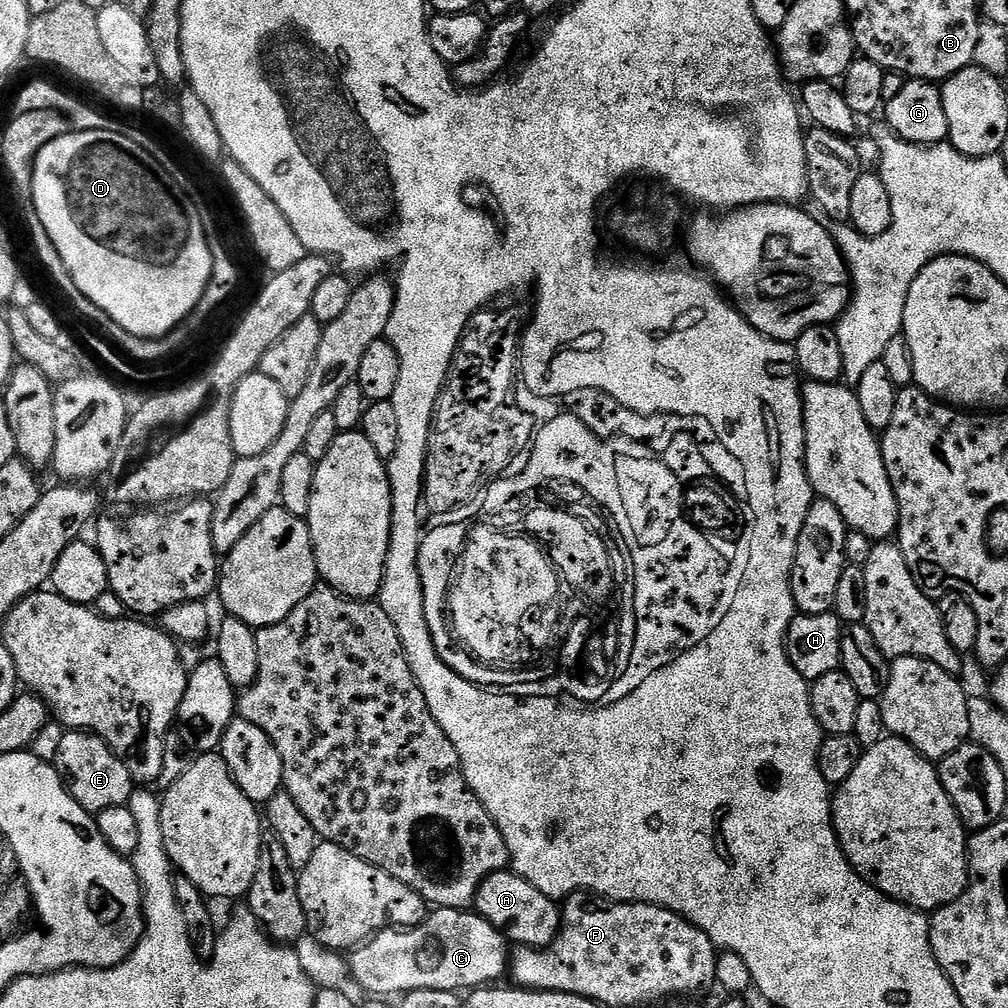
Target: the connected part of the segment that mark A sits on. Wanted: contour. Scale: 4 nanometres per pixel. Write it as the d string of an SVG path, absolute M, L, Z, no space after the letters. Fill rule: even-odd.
M505 870L490 874L476 891L476 915L486 918L513 945L522 948L544 948L560 933L561 905L551 900L538 886L530 886L517 872Z

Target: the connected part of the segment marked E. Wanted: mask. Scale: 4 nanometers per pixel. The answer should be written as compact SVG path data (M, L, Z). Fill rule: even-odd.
M68 730L63 734L56 744L54 767L74 802L93 814L127 804L134 791L134 781L130 770L108 749L107 742L83 730Z

